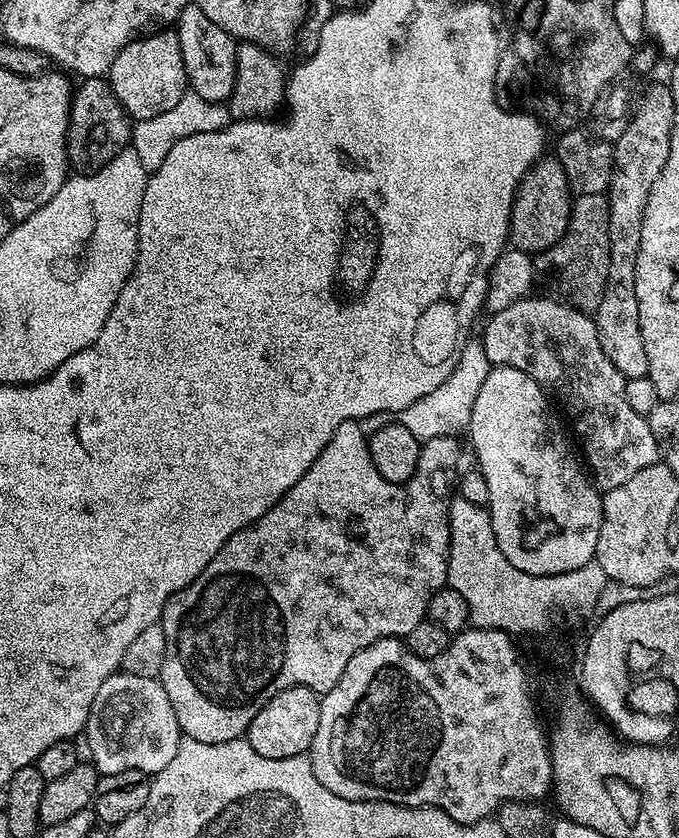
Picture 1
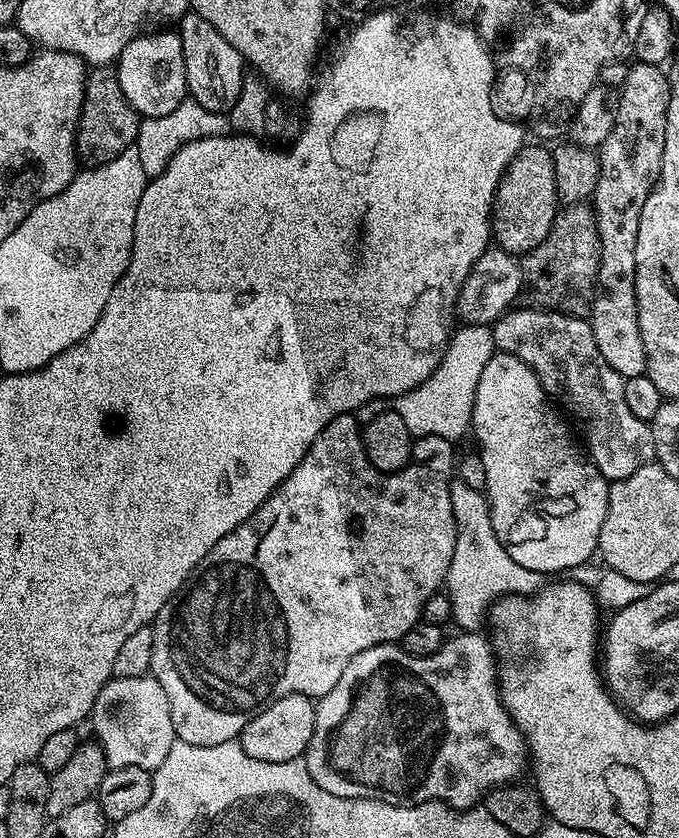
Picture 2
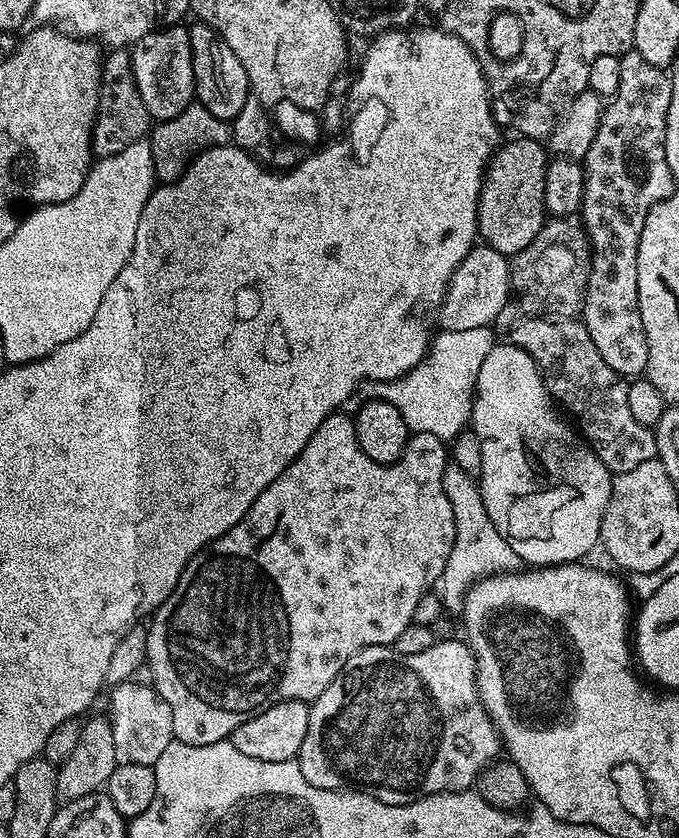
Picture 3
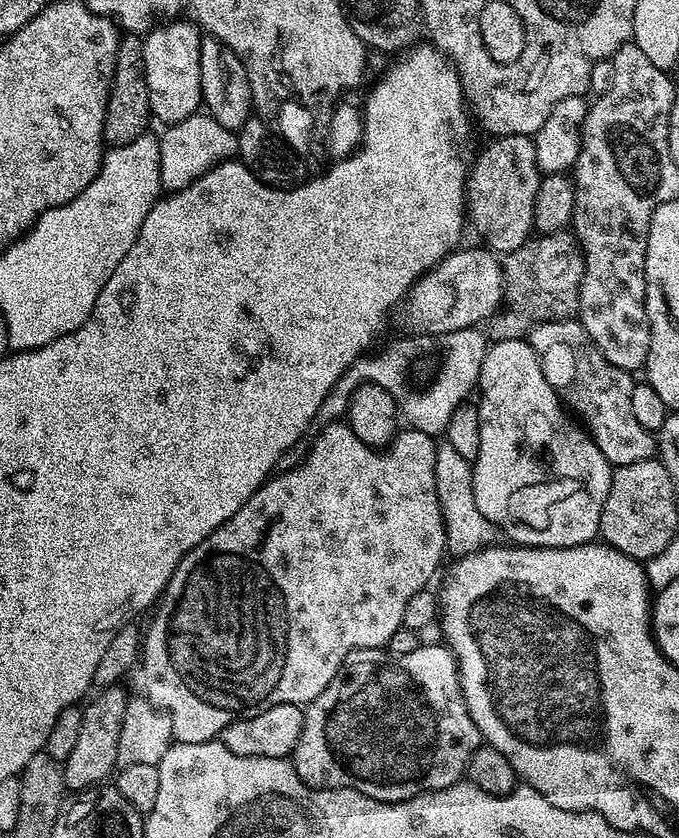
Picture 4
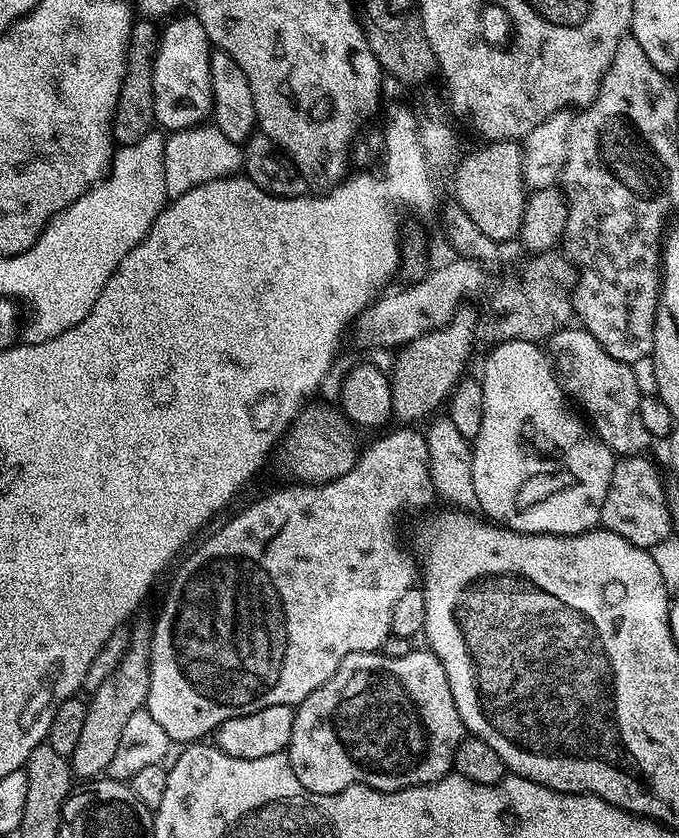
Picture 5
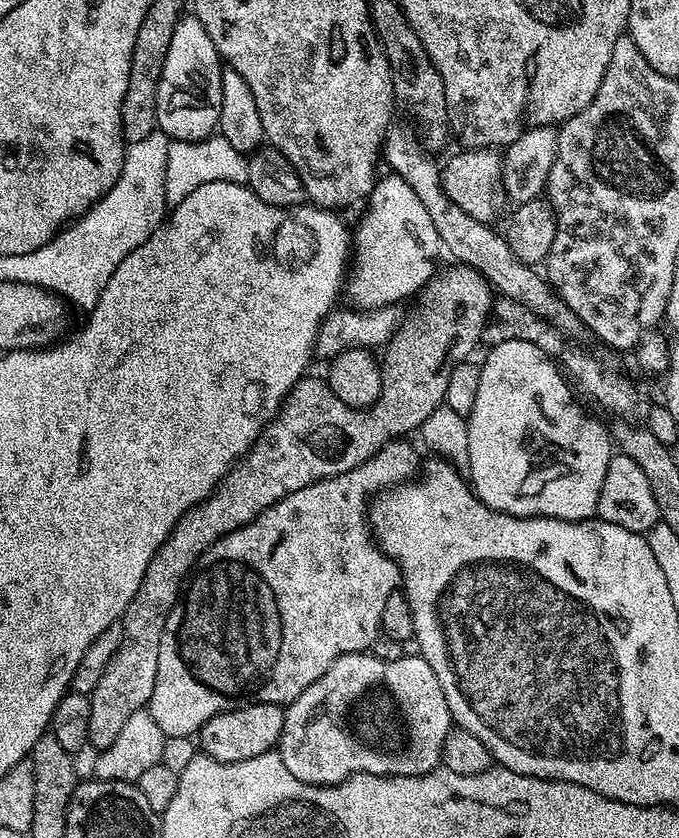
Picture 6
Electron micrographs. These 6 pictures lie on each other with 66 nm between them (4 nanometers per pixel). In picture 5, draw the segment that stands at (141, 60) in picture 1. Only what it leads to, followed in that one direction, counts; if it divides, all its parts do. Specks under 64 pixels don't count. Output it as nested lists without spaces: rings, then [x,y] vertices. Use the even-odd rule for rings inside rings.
[[[194,14],[177,15],[169,19],[160,36],[160,45],[152,60],[154,78],[154,110],[156,124],[164,130],[195,128],[212,115],[212,87],[210,86],[210,58],[213,49],[202,22]]]

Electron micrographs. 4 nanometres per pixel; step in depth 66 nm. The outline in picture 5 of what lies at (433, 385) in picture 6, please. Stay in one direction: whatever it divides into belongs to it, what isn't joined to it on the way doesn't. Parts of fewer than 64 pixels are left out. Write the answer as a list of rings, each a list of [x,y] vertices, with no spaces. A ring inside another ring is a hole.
[[[461,306],[452,316],[452,321],[444,328],[422,334],[414,338],[408,344],[403,345],[395,353],[396,361],[390,367],[390,379],[392,381],[392,415],[400,422],[420,422],[423,416],[428,415],[448,398],[457,380],[461,377],[464,362],[472,352],[472,339],[478,336],[478,312],[472,306]],[[309,403],[300,409],[296,421],[288,427],[278,445],[281,466],[292,475],[293,481],[301,484],[325,484],[346,474],[355,466],[358,455],[357,429],[344,417],[343,412],[316,403]],[[140,620],[131,625],[128,634],[128,649],[122,654],[122,662],[98,690],[87,697],[86,726],[82,726],[82,735],[78,738],[78,746],[74,746],[74,754],[70,758],[73,773],[77,777],[96,778],[107,773],[114,753],[118,751],[118,742],[122,739],[122,729],[130,719],[130,714],[141,711],[148,703],[148,687],[150,686],[150,646],[152,645],[152,624]]]

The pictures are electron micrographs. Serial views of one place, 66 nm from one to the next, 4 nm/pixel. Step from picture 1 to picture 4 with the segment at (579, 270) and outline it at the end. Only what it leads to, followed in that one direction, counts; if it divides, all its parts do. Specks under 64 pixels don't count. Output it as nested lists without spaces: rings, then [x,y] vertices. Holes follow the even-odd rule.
[[[571,231],[546,232],[533,235],[518,250],[507,253],[503,257],[504,298],[499,308],[486,321],[486,335],[492,344],[507,340],[523,340],[534,326],[554,322],[555,320],[571,320],[577,315],[580,302],[580,276],[568,272],[571,268],[579,269],[582,264],[580,244]]]

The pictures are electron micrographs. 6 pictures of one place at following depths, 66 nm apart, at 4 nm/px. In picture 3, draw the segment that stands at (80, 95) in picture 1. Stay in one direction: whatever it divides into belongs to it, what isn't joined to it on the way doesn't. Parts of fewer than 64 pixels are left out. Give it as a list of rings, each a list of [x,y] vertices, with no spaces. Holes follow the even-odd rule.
[[[113,48],[103,57],[100,70],[100,89],[96,117],[92,123],[92,155],[99,158],[113,156],[126,150],[130,142],[138,142],[149,135],[154,121],[138,94],[132,73],[132,53],[128,48]]]

